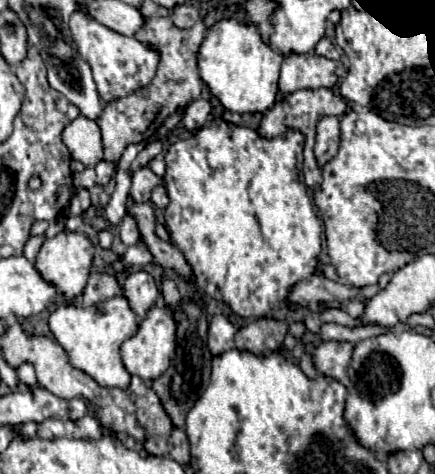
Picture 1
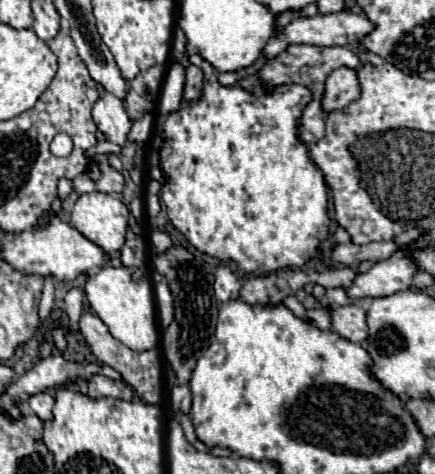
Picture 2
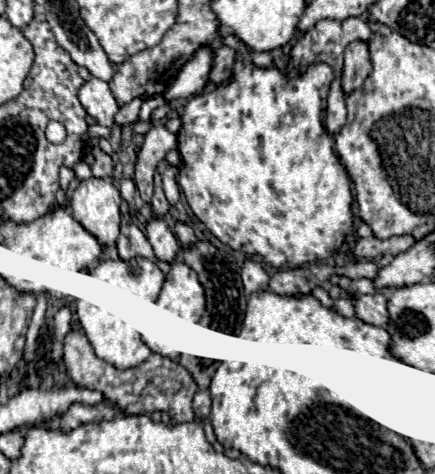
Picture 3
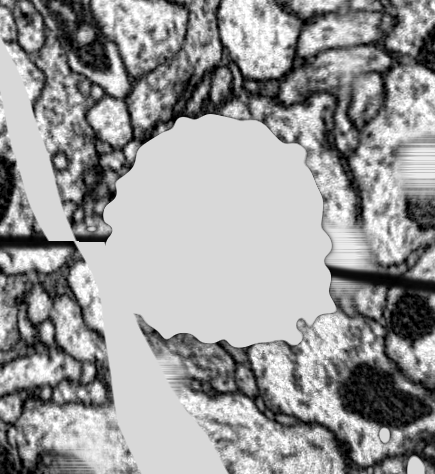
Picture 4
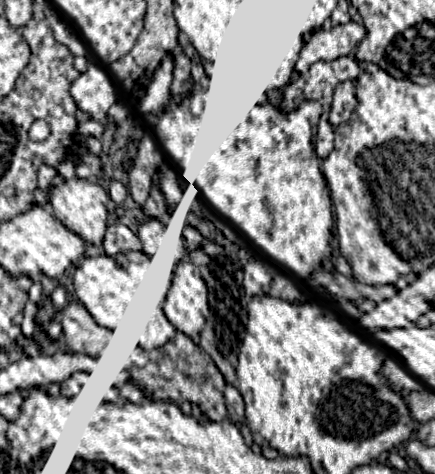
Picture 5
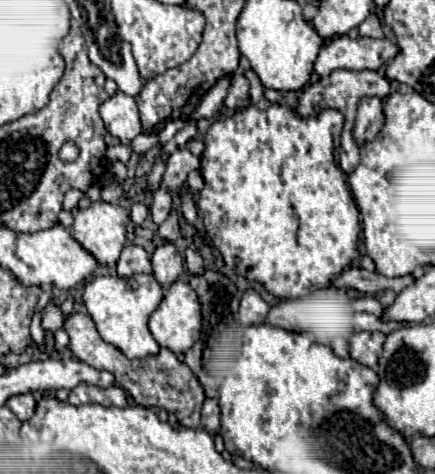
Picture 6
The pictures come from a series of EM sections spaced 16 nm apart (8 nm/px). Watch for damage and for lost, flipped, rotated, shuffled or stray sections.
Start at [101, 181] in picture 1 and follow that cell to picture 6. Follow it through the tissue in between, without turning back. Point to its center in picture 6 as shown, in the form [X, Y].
[142, 144]

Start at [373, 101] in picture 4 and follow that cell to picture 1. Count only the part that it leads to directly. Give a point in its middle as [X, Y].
[328, 133]

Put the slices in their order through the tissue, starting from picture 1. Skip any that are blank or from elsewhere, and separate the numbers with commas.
1, 4, 6, 5, 3, 2

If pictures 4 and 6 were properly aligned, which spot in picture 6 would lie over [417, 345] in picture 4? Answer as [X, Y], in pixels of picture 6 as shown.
[405, 396]

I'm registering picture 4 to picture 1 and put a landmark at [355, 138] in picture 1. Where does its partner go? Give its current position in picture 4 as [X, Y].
[400, 95]

